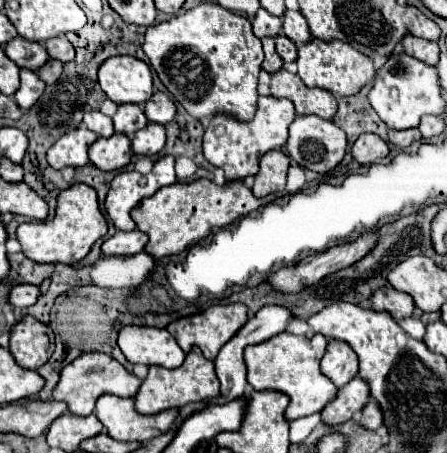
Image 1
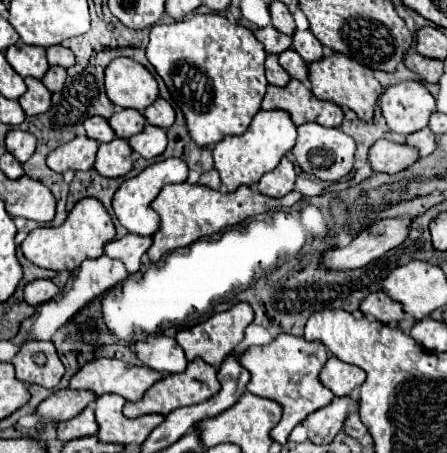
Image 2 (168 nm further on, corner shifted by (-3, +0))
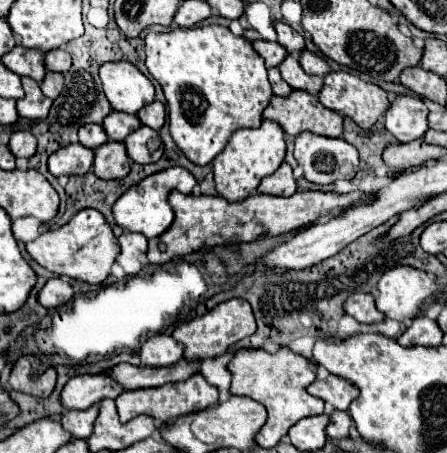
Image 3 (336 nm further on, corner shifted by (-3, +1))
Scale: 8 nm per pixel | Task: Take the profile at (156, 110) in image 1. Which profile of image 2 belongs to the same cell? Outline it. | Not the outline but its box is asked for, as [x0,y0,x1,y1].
[144,97,174,129]

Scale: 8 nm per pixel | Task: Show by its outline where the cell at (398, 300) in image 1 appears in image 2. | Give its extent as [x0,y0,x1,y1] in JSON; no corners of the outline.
[360,291,404,325]

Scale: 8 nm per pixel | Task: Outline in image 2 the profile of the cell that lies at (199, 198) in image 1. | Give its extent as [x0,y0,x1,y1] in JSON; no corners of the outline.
[148,183,280,263]

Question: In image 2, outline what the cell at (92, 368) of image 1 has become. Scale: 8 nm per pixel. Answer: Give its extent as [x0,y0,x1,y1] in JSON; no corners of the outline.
[70,359,164,401]

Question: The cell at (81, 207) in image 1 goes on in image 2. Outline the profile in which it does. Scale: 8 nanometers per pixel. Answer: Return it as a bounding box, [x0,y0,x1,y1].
[20,199,114,271]

